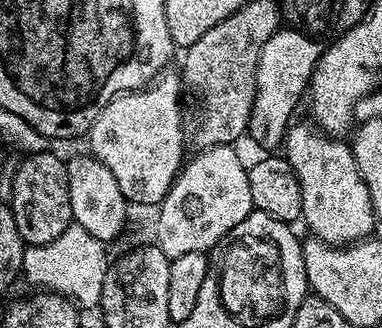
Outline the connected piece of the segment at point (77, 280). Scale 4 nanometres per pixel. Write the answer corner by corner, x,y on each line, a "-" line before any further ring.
75,223
66,227
58,239
50,239
50,243
41,245
29,245
24,250
22,259
22,277
30,284
36,285
37,290
59,293
61,297
67,297
81,310
95,310
100,303
103,280
110,266
110,258
106,250
105,242
94,239
86,227

